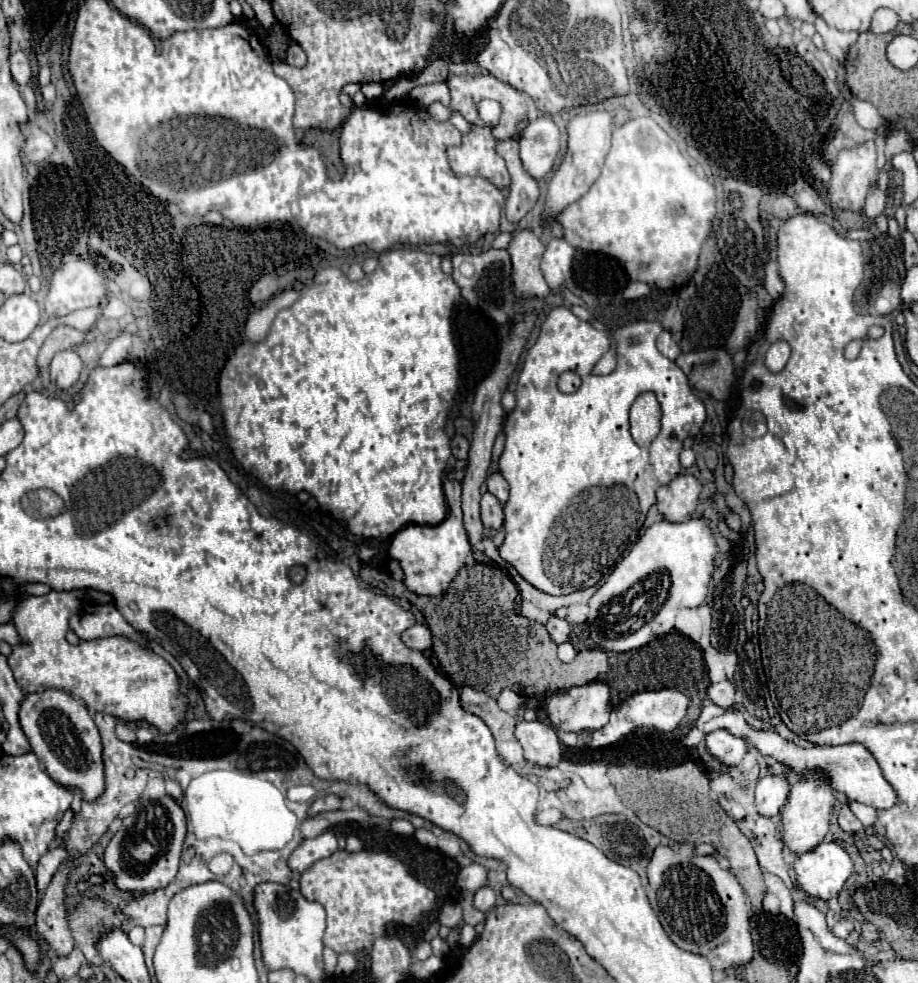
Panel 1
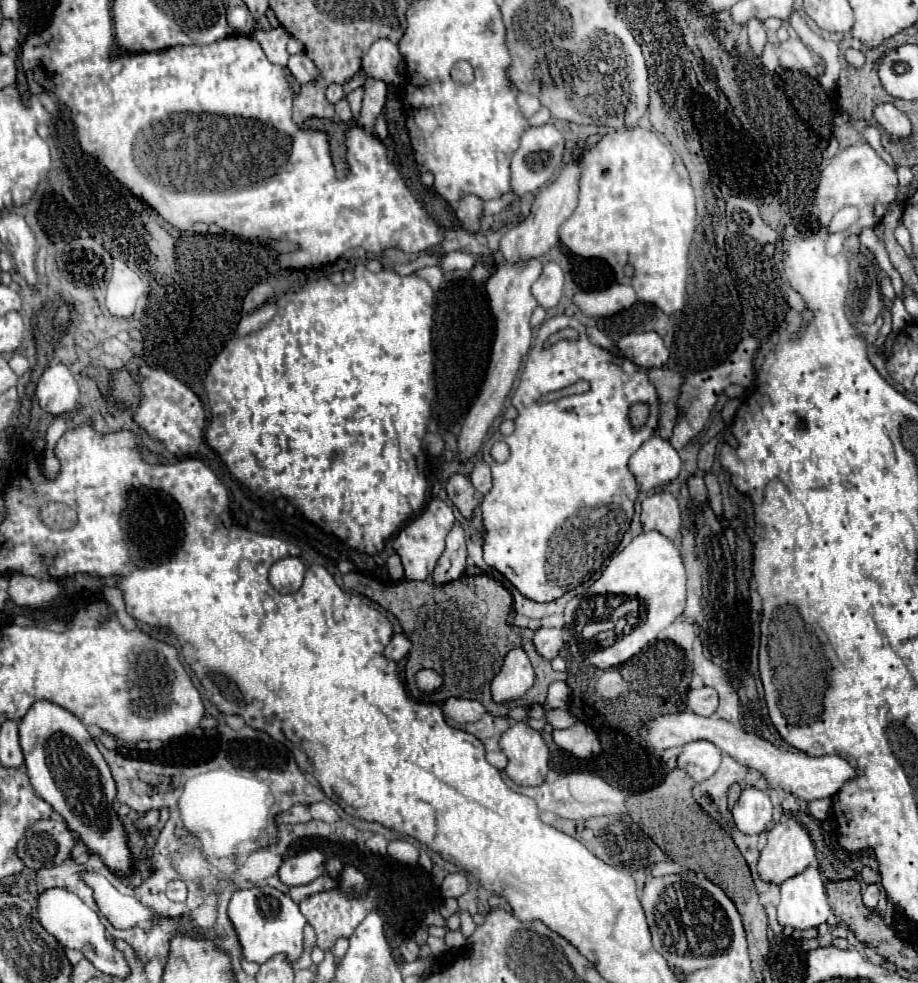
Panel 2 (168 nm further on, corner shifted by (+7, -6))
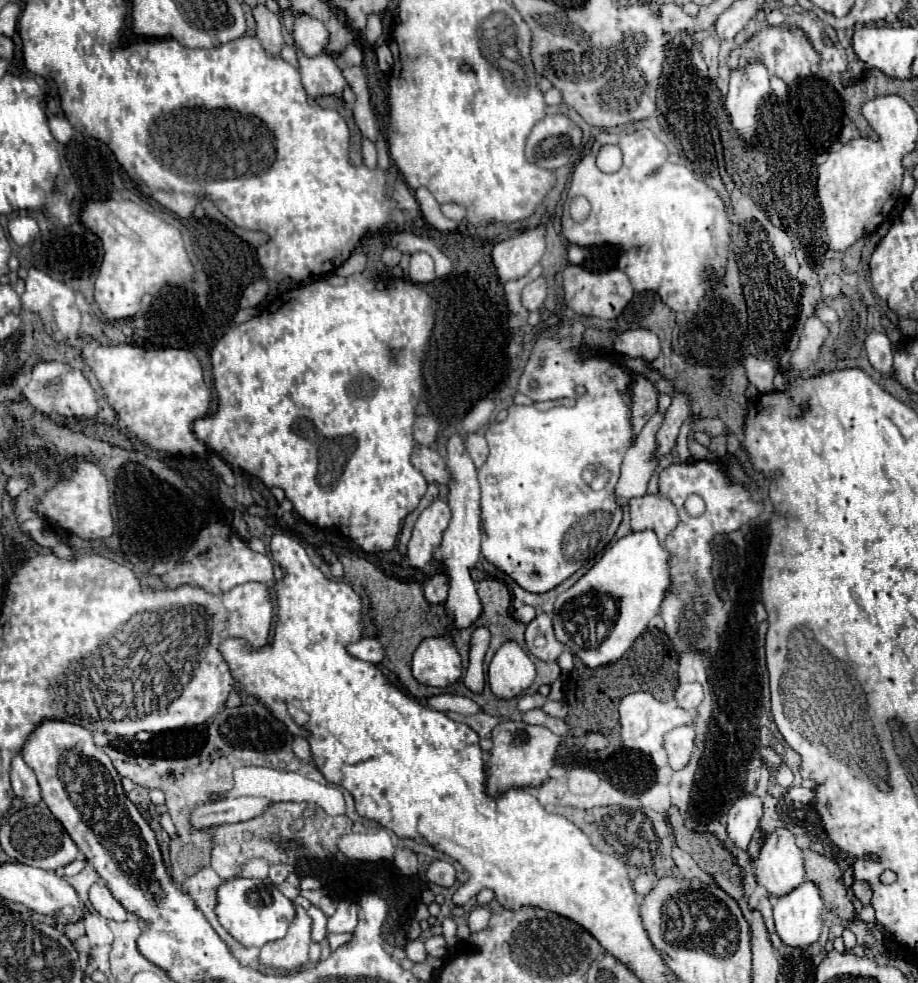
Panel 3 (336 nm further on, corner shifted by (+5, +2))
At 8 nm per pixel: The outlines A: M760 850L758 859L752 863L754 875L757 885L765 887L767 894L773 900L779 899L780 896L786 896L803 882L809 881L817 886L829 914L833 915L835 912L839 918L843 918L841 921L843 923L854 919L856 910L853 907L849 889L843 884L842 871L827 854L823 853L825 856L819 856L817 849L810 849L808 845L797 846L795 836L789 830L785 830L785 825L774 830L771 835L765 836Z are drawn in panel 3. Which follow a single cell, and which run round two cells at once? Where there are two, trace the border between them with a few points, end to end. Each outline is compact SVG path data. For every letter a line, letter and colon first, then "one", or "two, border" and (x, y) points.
A: two, border (803, 846), (801, 852), (804, 878), (806, 880)

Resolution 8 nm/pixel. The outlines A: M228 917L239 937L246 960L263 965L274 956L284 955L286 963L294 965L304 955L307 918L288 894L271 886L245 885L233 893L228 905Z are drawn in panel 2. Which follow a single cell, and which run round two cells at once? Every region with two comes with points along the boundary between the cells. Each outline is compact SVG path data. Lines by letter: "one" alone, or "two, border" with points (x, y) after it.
A: one

